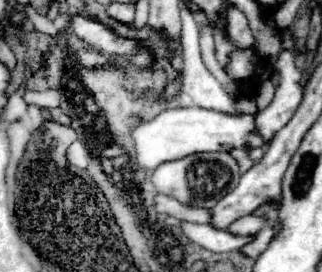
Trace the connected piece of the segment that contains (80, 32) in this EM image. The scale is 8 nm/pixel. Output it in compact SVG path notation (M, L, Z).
M76 16L72 20L70 30L78 38L88 42L92 48L98 48L102 54L122 54L122 56L126 54L126 56L130 56L130 60L136 66L150 66L150 62L152 62L152 54L148 50L138 48L138 44L134 40L118 38L112 30L108 30L100 22L88 20L84 16Z

